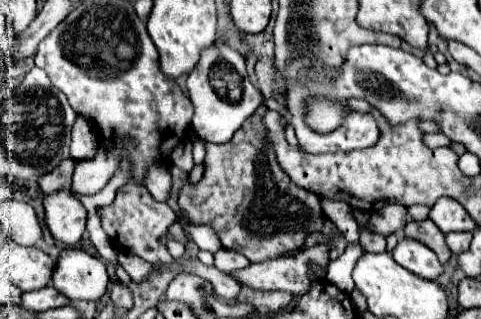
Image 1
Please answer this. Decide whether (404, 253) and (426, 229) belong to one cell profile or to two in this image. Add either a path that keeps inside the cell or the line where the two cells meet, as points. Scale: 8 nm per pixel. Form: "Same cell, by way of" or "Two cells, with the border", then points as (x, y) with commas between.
Two cells, with the border (402, 235), (427, 245), (432, 251), (436, 252), (440, 263), (444, 266)

